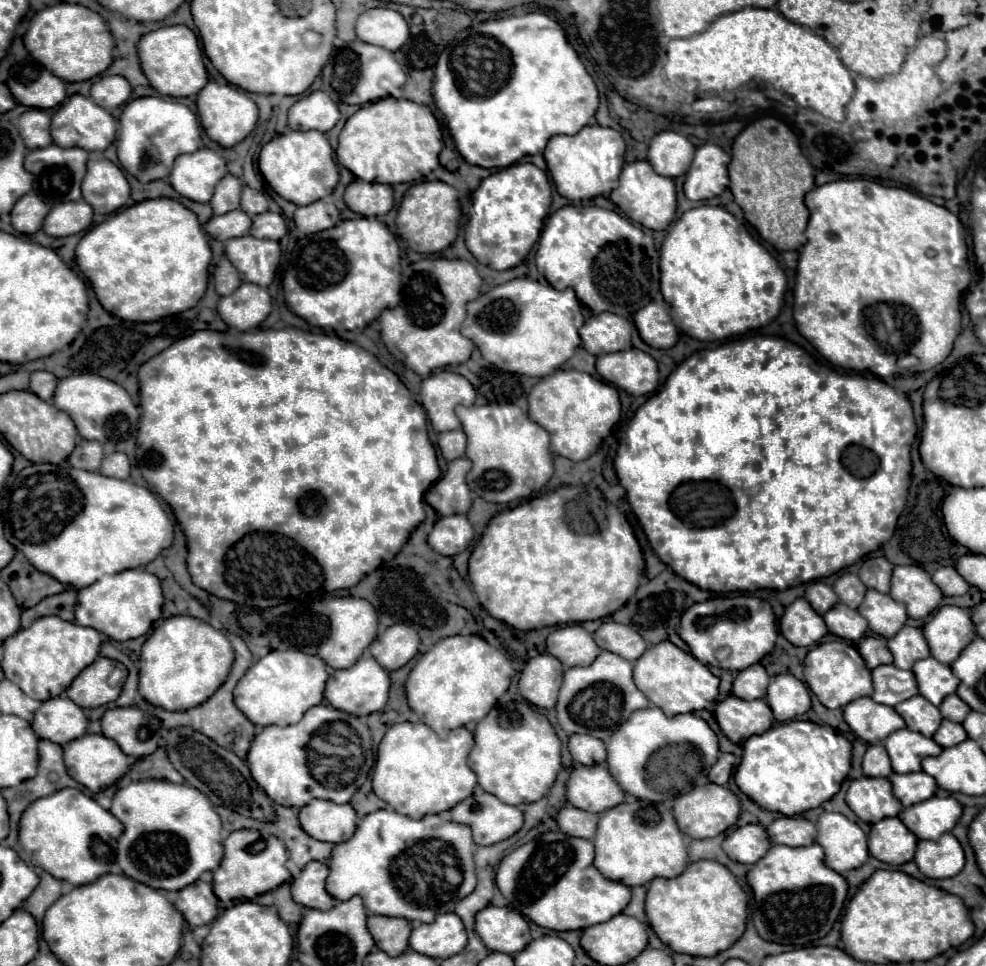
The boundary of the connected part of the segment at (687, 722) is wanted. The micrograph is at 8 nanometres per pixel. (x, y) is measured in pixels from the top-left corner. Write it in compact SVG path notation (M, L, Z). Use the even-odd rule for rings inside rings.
M660 708L638 710L612 734L608 742L608 770L622 790L648 802L664 802L680 790L690 790L696 778L716 764L720 750L712 728L698 714L678 714L668 718Z

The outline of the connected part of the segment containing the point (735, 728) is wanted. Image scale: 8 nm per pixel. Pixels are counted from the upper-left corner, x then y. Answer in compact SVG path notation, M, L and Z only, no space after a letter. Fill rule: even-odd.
M728 696L716 708L716 720L722 732L736 744L742 744L752 734L762 734L774 722L772 710L764 700L742 700Z

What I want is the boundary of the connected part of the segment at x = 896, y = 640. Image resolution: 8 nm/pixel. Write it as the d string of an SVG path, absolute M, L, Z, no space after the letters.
M904 626L896 636L888 638L888 648L894 656L894 664L902 670L910 670L914 662L930 656L930 648L922 634L922 628L912 626Z

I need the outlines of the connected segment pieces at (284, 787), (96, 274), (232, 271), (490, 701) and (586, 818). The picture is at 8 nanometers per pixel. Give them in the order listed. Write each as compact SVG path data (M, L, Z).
M318 704L298 724L262 728L250 746L246 764L274 804L302 808L318 798L346 804L366 782L374 764L370 728L358 716Z
M172 198L144 200L116 211L86 232L75 250L78 268L88 276L104 310L130 322L156 322L164 316L194 308L206 292L210 260L212 250L196 214Z
M222 258L214 268L214 286L220 296L232 294L242 284L236 268L228 262L228 258Z
M450 636L434 644L434 648L418 658L406 680L406 696L410 708L434 732L442 734L468 722L482 720L498 698L508 690L514 676L510 660L484 638Z
M566 806L558 814L558 826L566 834L592 840L598 826L598 814L592 814L574 806Z

